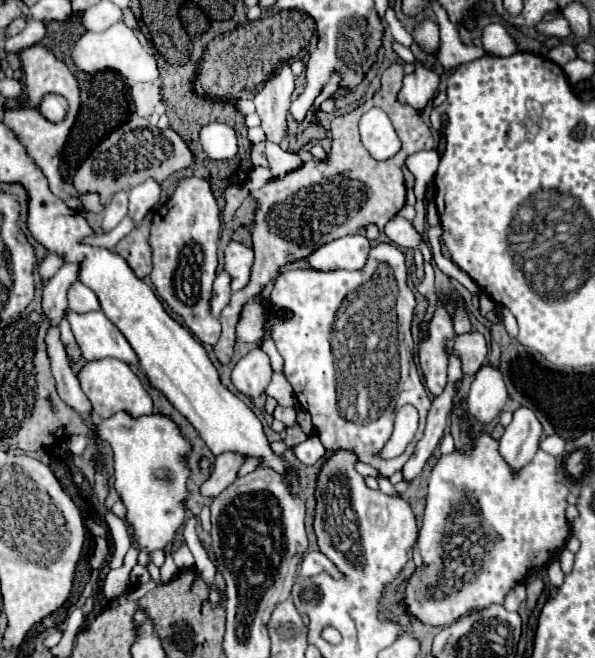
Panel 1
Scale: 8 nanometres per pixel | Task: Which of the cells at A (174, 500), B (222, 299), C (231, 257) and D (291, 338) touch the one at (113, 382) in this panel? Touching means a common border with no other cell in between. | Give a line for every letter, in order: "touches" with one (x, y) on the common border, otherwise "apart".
A: touches (125, 411)
B: apart
C: apart
D: apart

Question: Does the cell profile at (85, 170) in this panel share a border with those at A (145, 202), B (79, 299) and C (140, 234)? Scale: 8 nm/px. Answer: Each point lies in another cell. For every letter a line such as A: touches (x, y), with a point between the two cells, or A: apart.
A: touches (143, 182)
B: apart
C: apart

